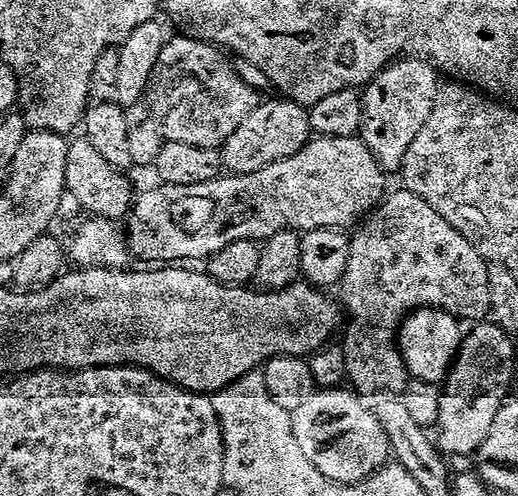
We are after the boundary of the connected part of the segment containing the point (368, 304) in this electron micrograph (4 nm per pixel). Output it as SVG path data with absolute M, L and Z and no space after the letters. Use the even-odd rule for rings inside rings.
M404 187L399 188L399 193L393 193L357 226L358 234L350 237L351 254L348 255L347 271L340 282L341 304L344 309L346 304L350 312L350 330L340 348L345 368L350 368L354 375L362 369L385 366L385 353L374 345L389 345L397 350L399 330L410 312L441 311L451 318L463 317L469 323L478 323L491 316L488 275L492 269L488 262L479 255L476 247L472 247L472 243L468 243L468 239L464 239L464 235L460 235L460 231L456 231L456 227L452 227L452 223L448 223L448 219L440 219L440 215L436 215L424 199L412 195Z

